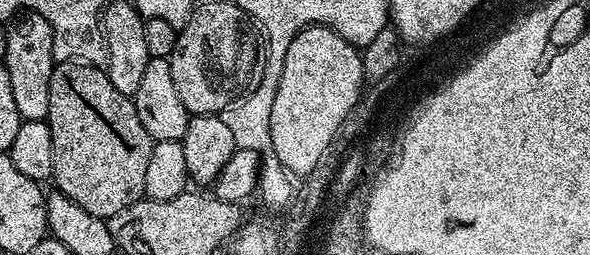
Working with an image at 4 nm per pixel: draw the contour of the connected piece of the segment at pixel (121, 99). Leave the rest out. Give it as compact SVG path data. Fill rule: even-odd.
M60 61L52 71L52 83L48 91L48 115L46 121L52 131L54 152L54 176L57 192L72 203L84 207L92 215L103 219L115 217L124 207L143 200L146 188L144 175L148 172L148 159L152 159L154 140L144 131L140 115L136 115L133 100L116 91L105 68L85 61Z

